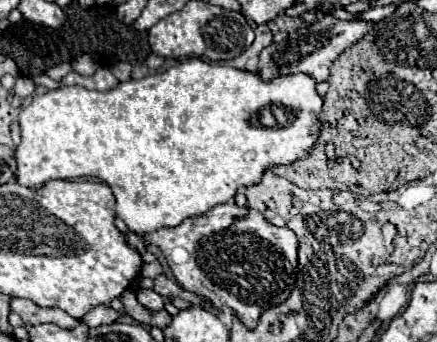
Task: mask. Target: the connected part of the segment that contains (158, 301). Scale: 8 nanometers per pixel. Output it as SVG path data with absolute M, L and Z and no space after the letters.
M138 290L136 298L148 310L162 310L164 304L170 302L166 296L160 296L156 290Z

